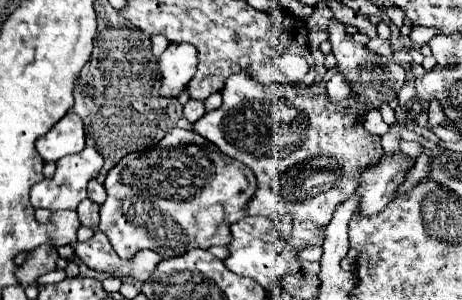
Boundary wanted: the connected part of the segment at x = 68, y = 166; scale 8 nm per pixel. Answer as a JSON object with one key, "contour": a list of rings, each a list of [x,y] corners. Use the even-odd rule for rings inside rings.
{"contour":[[[85,148],[79,154],[65,156],[57,160],[57,170],[53,178],[43,178],[31,188],[31,206],[33,208],[47,208],[51,212],[57,210],[75,210],[81,200],[87,198],[87,184],[99,176],[99,170],[103,168],[103,156],[95,148]]]}

